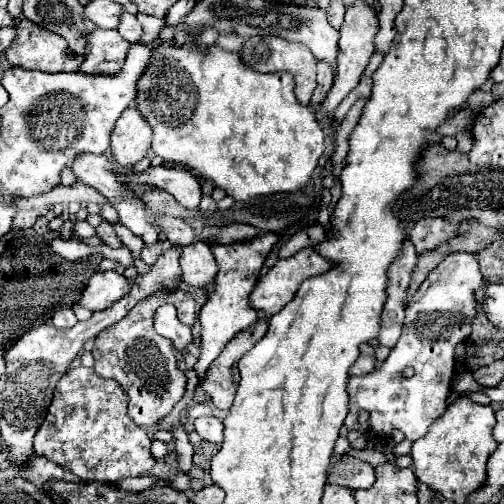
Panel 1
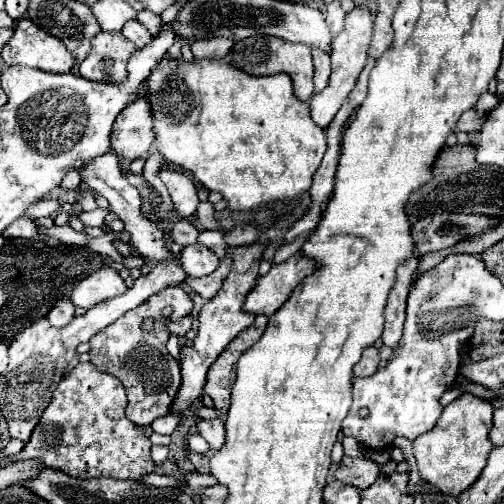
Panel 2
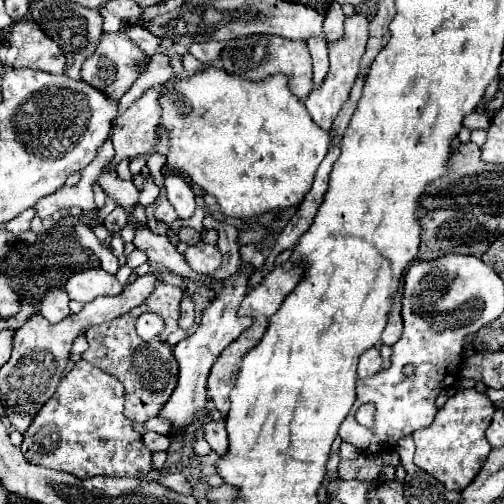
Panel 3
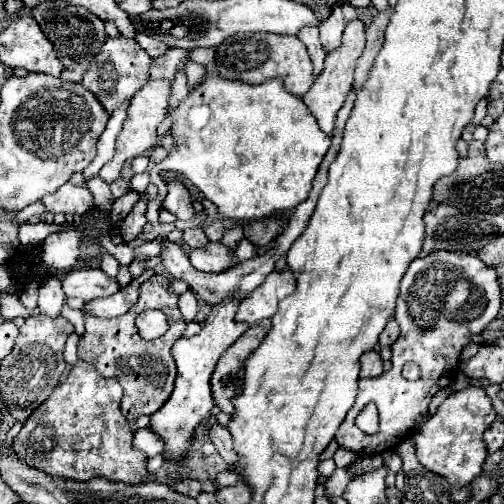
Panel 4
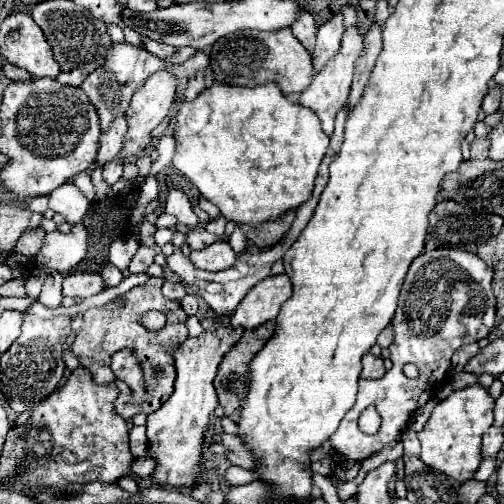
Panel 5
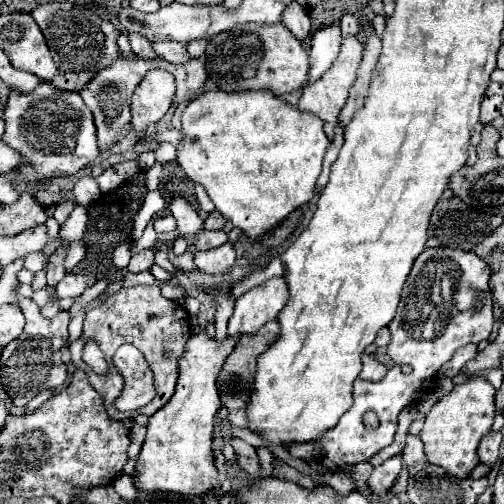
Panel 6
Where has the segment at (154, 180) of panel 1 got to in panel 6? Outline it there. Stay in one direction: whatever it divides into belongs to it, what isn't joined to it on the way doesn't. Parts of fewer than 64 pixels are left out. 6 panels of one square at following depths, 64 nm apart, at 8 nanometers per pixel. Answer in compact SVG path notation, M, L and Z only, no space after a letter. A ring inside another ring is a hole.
M174 194L168 204L168 210L176 218L178 230L184 238L192 238L202 228L202 218L196 214L196 210L182 196Z

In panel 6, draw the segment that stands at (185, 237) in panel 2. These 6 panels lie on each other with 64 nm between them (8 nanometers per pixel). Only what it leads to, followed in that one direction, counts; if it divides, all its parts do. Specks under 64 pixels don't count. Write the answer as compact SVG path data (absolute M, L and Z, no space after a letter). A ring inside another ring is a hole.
M202 228L202 230L194 236L194 246L196 246L196 250L210 250L210 248L222 246L224 242L228 242L226 232L210 232L210 230L204 230L204 228Z

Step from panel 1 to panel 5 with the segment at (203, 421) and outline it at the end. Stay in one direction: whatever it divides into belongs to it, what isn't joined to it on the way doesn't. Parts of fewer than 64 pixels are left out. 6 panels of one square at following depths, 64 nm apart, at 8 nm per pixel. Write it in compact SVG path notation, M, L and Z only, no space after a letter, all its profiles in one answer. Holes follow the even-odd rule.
M222 432L222 434L220 434L220 442L226 446L226 458L228 458L234 466L240 466L240 468L252 470L252 466L254 466L252 452L242 444L240 438L236 438L234 434Z

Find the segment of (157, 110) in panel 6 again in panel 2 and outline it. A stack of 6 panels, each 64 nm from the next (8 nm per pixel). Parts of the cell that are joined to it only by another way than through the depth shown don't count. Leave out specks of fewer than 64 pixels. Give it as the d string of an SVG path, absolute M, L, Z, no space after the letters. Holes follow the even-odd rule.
M144 98L128 104L114 122L112 128L112 150L120 160L146 158L154 144L152 112Z

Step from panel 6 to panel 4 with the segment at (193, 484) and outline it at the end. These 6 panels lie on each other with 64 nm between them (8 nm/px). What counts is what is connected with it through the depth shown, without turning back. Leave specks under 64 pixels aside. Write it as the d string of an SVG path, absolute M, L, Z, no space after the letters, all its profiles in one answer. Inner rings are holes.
M234 298L224 300L224 304L220 304L220 306L210 310L202 330L196 336L180 338L172 346L172 356L174 356L176 366L178 366L174 392L168 398L168 402L158 412L152 414L152 428L150 428L150 430L154 430L156 434L160 434L164 438L164 442L166 442L164 456L170 458L172 462L180 460L186 454L194 428L200 424L200 420L214 406L214 398L212 398L212 390L210 390L210 382L208 380L210 380L210 376L214 372L214 366L216 366L218 358L248 328L248 324L238 324L234 320L238 304L240 304L240 300L234 300Z

